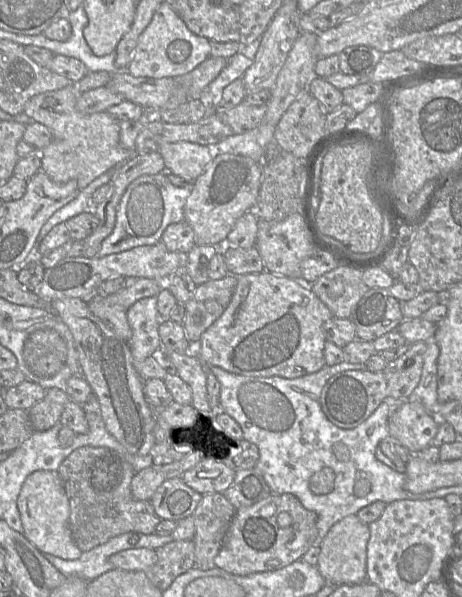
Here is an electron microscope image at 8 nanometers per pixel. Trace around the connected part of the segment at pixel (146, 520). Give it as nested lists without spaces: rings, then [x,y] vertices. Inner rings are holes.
[[[79,447],[62,461],[57,472],[69,500],[72,538],[82,552],[127,532],[155,533],[161,519],[149,501],[133,497],[131,482],[135,471],[117,451],[107,447]]]

